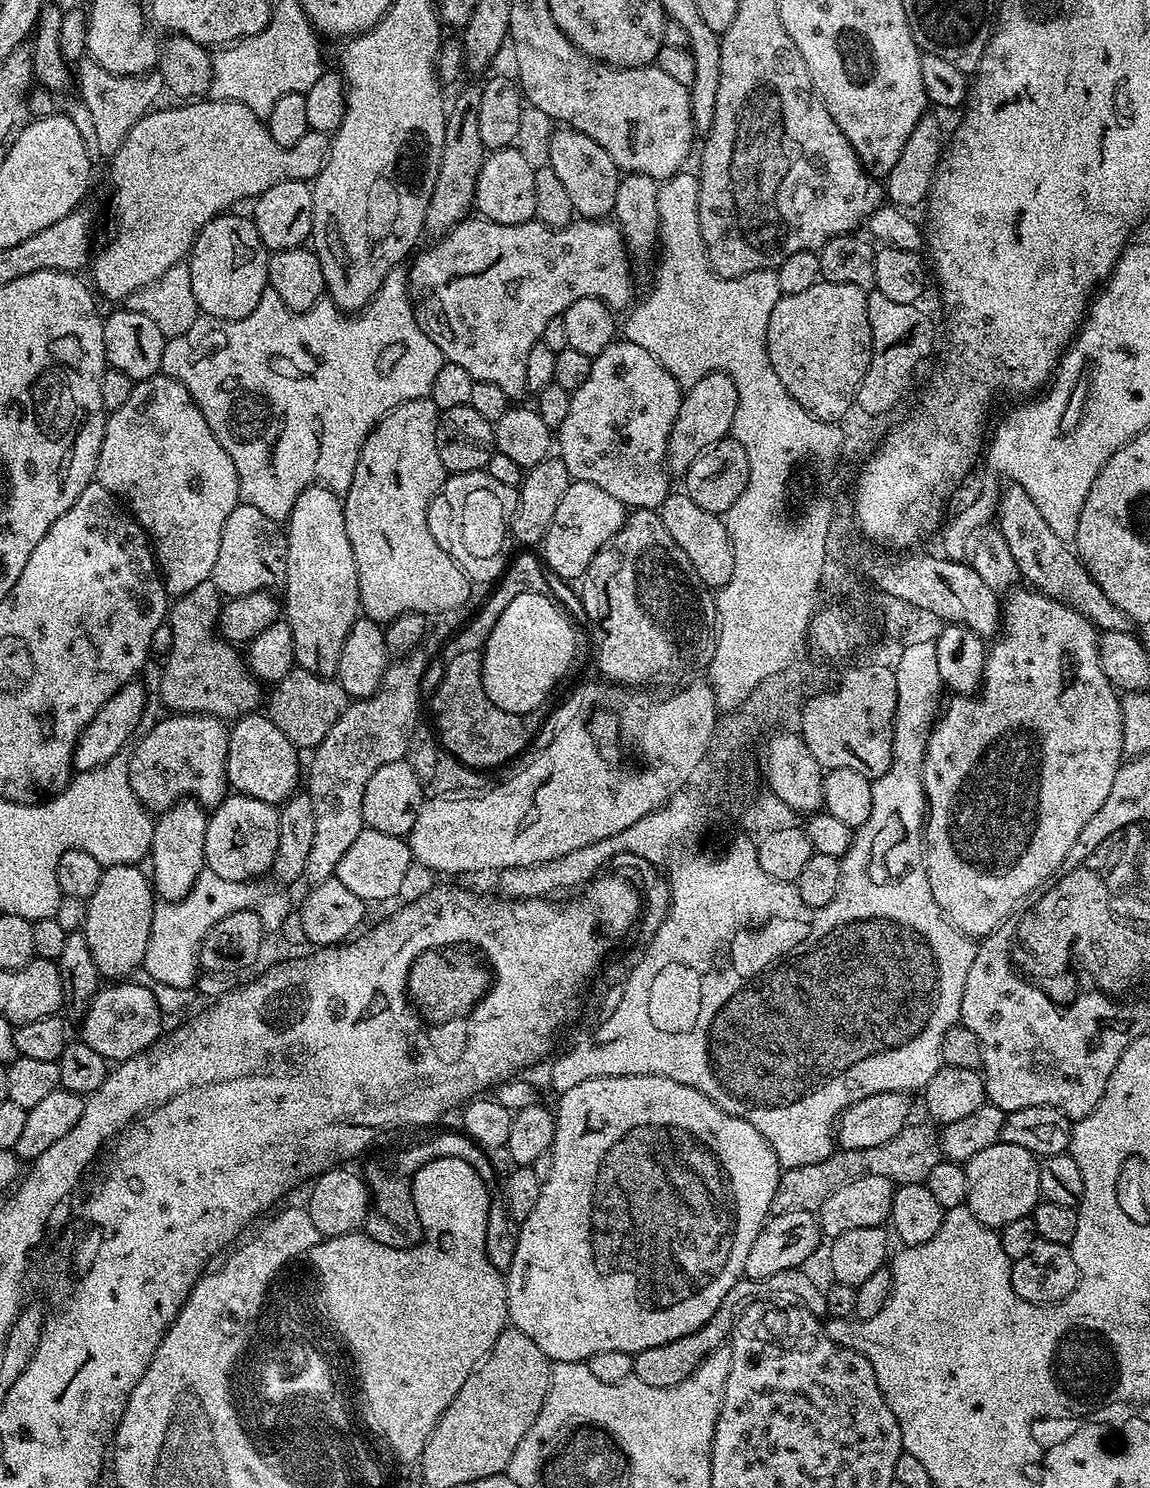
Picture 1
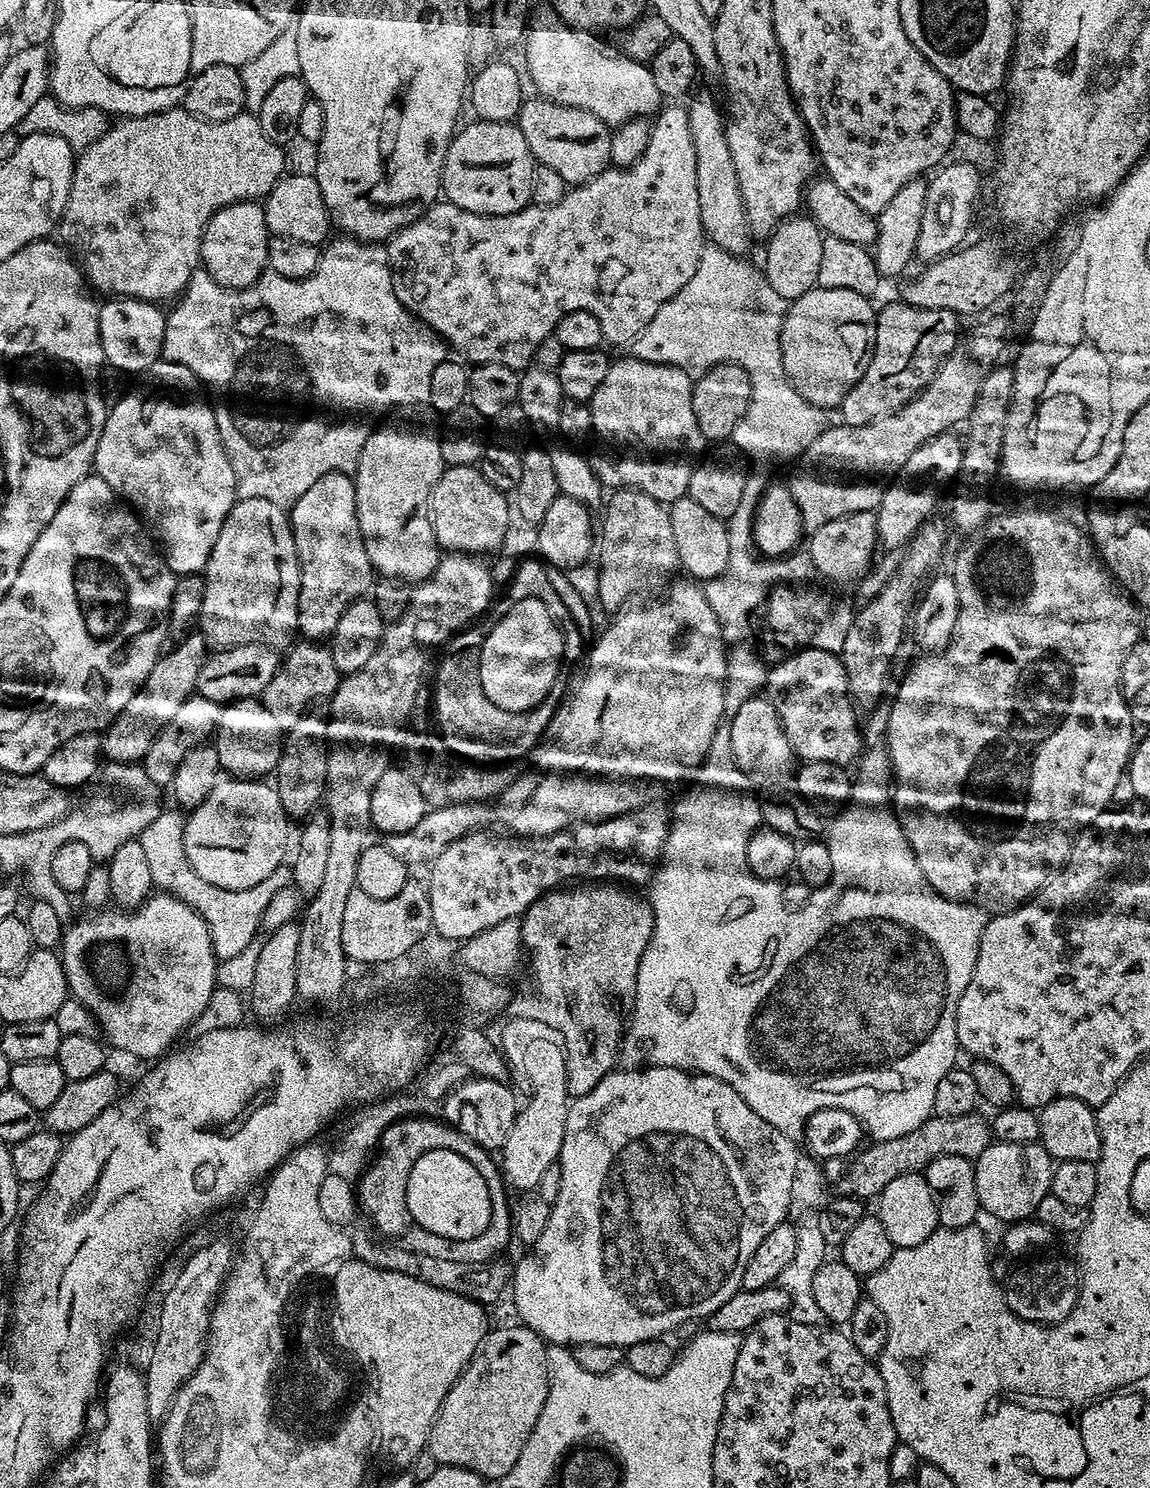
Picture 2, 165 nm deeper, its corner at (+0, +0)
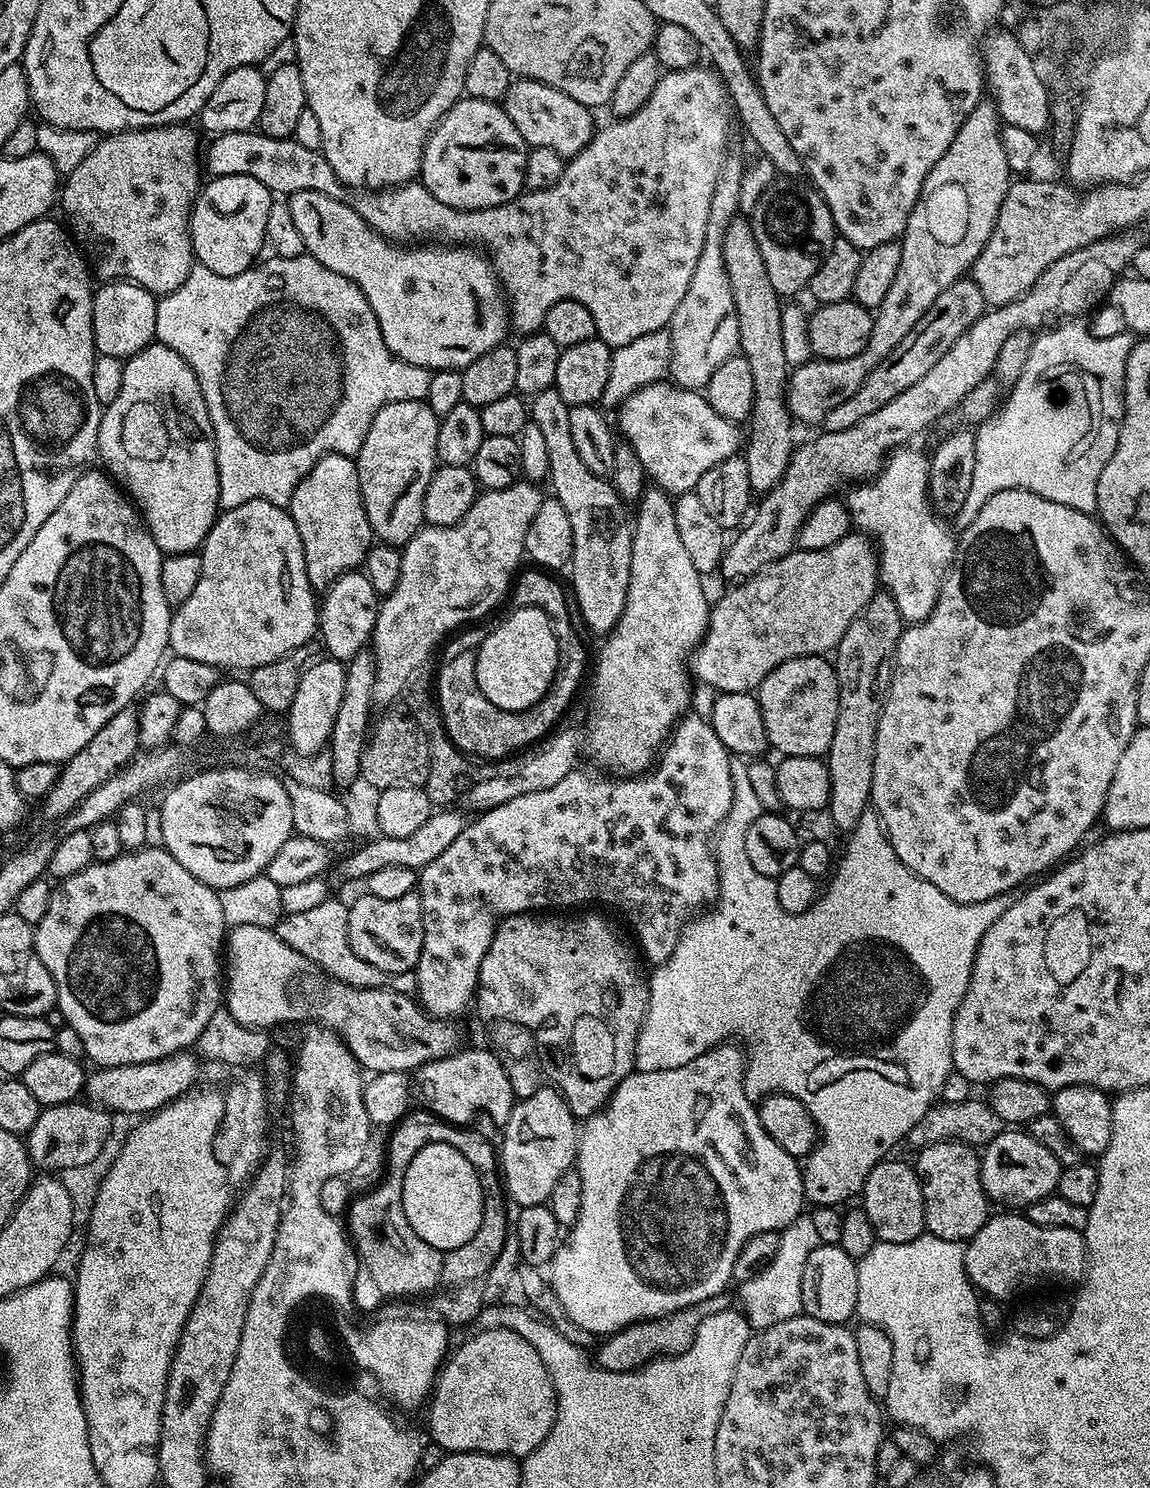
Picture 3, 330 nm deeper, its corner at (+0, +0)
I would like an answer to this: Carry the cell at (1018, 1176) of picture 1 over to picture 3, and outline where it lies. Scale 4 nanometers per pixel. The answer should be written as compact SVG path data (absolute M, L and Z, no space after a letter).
M1005 1130L983 1149L980 1177L989 1201L1008 1210L1027 1210L1034 1202L1053 1195L1060 1177L1060 1163L1042 1142L1024 1130Z

